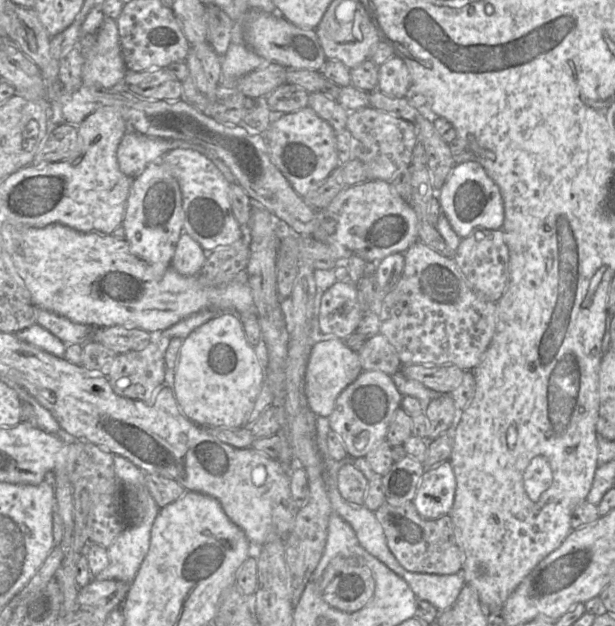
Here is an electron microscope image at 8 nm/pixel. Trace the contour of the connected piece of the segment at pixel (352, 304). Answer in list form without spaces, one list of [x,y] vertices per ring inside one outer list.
[[[337,281],[328,288],[320,299],[318,324],[323,334],[333,334],[339,339],[352,335],[363,316],[359,301],[357,285],[345,281]]]

